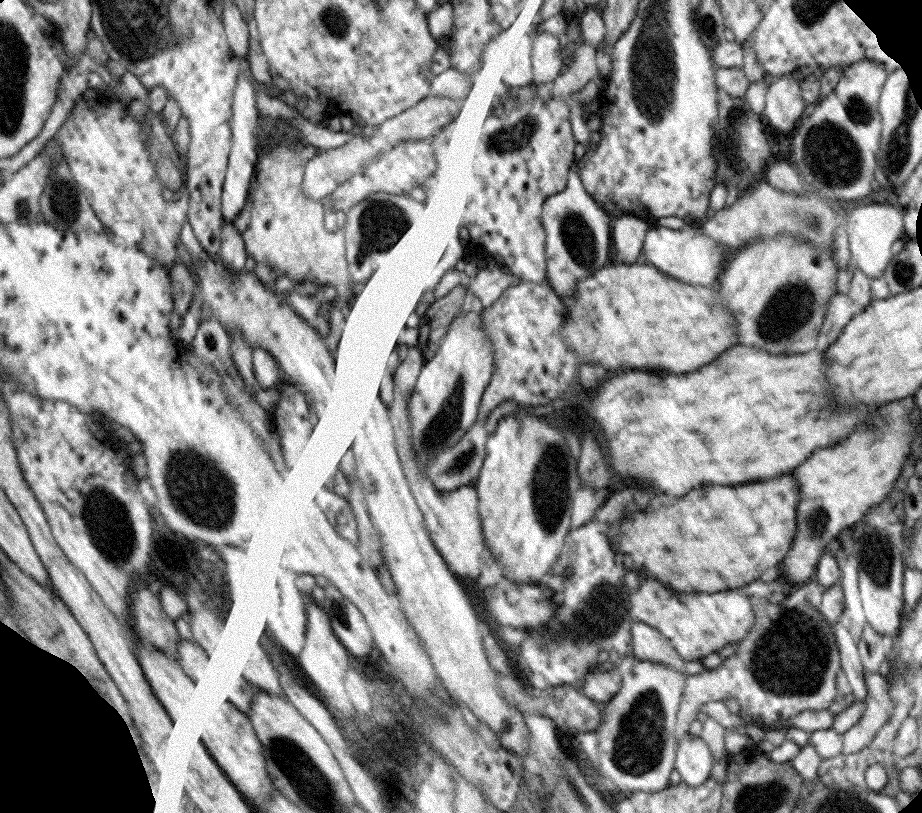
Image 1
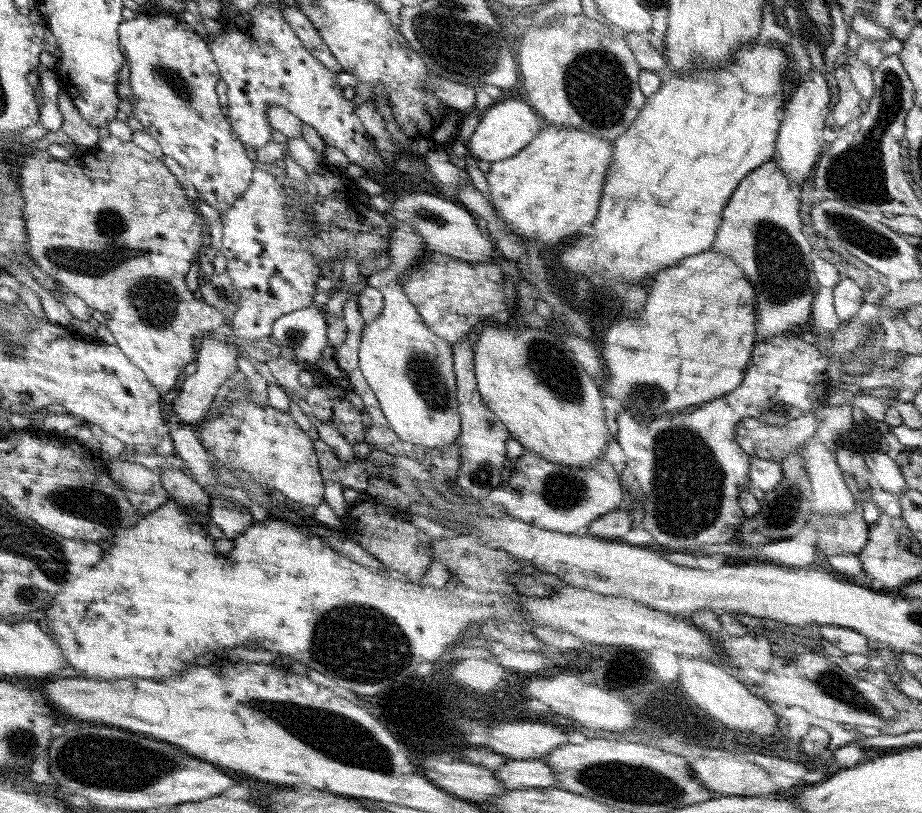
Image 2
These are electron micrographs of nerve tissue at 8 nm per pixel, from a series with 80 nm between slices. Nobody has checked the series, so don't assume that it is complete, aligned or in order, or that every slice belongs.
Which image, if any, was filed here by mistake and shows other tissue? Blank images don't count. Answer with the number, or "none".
none

